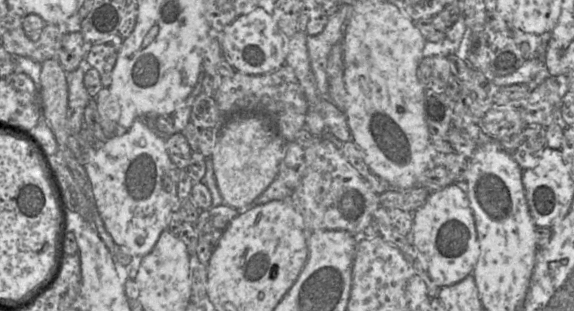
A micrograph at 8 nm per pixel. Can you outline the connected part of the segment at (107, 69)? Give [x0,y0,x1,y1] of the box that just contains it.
[86,34,123,88]

